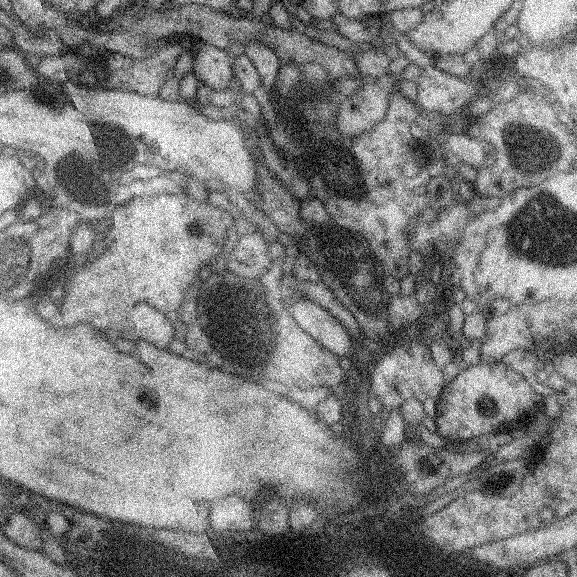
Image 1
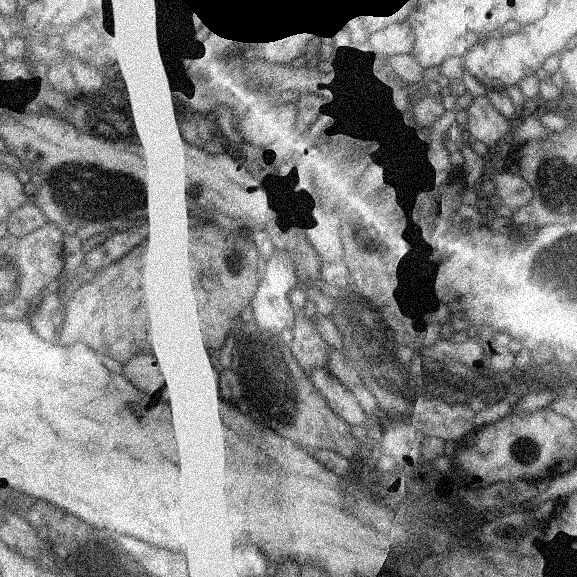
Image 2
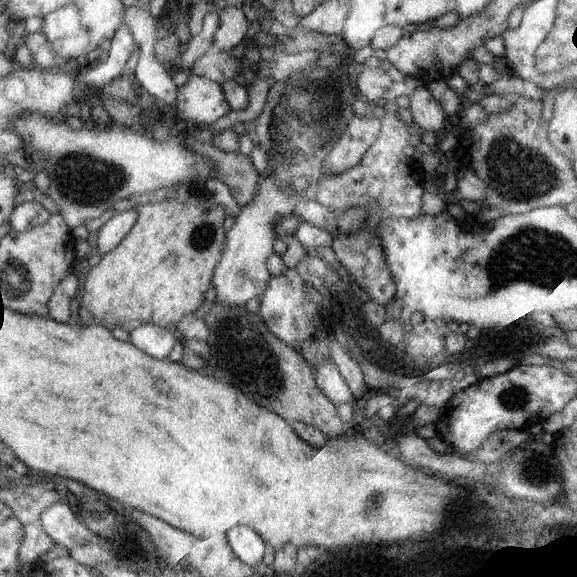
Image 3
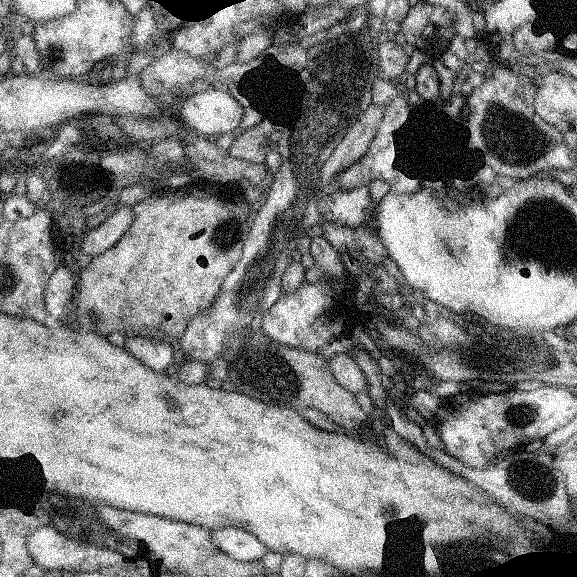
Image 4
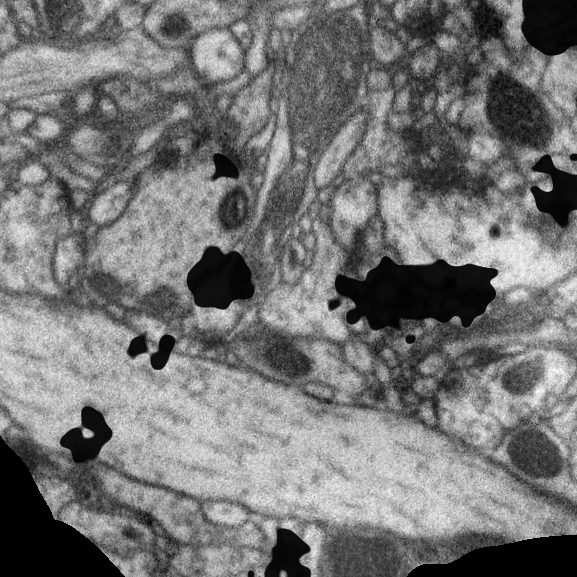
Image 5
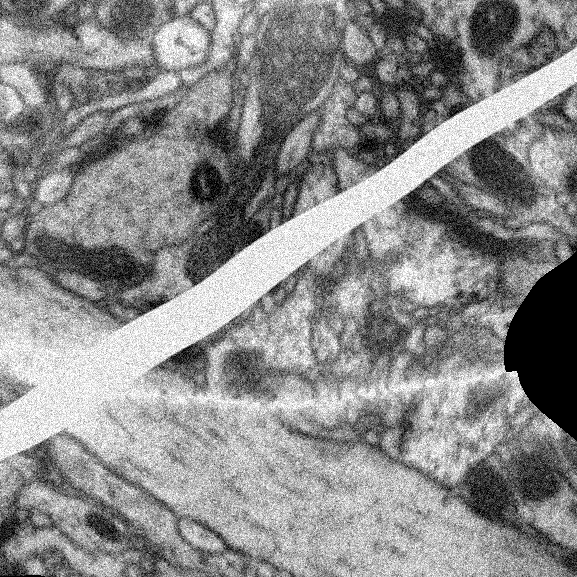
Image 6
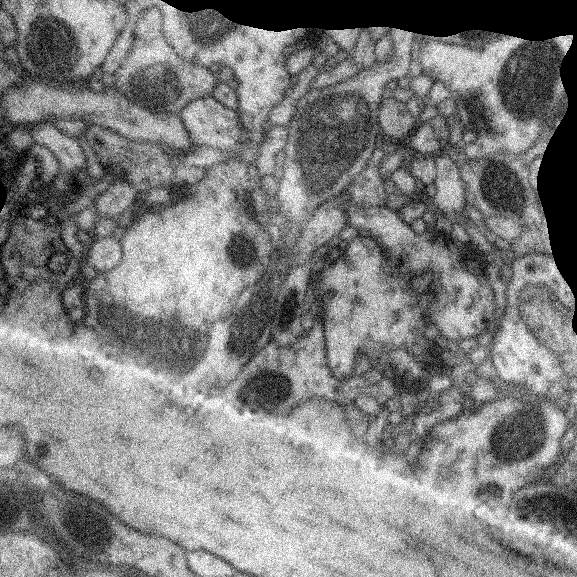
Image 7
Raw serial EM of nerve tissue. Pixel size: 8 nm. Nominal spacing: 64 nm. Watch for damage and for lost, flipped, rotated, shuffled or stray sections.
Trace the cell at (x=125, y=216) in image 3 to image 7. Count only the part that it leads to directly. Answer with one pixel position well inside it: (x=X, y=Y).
(x=106, y=255)

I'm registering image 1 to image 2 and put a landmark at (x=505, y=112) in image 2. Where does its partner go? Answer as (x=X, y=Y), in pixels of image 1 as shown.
(x=456, y=78)

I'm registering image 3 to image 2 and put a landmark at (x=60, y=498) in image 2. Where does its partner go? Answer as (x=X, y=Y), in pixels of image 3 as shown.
(x=90, y=479)

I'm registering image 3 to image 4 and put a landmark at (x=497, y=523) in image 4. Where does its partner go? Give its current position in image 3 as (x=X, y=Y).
(x=504, y=518)

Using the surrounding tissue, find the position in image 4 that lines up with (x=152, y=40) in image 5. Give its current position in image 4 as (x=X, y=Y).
(x=143, y=93)

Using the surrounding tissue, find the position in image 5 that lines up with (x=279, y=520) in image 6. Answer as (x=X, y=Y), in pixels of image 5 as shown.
(x=308, y=480)

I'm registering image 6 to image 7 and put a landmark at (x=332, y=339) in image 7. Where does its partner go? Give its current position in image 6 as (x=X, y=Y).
(x=317, y=316)

